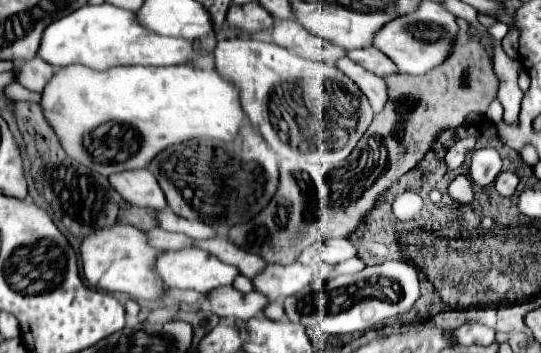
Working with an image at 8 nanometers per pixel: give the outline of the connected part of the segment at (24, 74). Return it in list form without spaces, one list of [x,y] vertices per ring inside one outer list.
[[[33,58],[31,62],[25,62],[25,64],[17,64],[17,80],[29,88],[29,90],[35,90],[35,92],[43,92],[45,84],[49,82],[49,78],[53,78],[55,74],[55,68],[51,64],[47,64],[45,60],[41,58]]]

